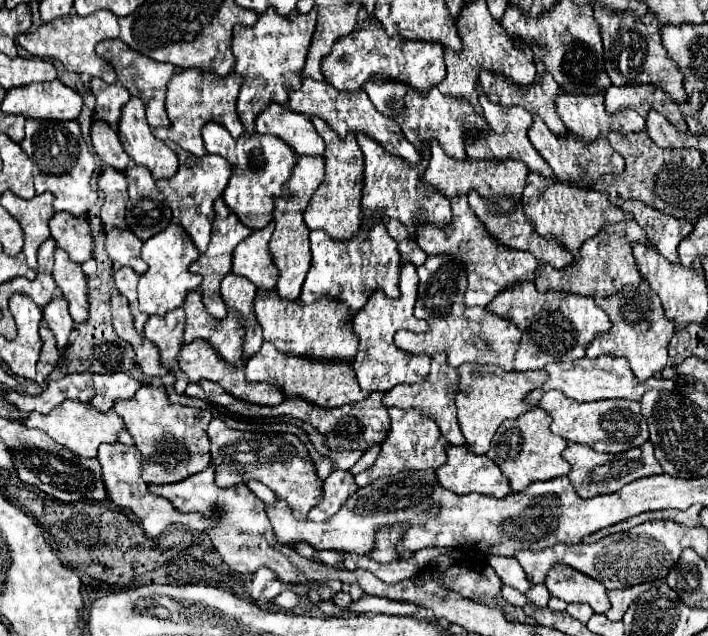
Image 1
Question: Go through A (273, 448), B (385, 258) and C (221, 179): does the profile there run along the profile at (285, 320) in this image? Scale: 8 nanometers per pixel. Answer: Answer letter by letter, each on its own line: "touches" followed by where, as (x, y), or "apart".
A: apart
B: touches (329, 300)
C: apart

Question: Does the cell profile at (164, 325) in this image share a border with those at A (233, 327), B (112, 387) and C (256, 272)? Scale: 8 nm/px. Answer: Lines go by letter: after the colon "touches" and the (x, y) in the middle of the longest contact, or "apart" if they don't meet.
A: touches (184, 324)
B: apart
C: apart

